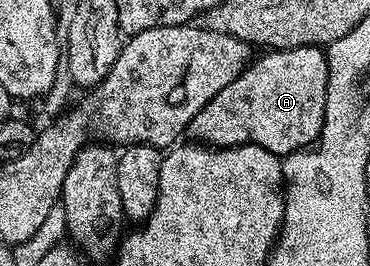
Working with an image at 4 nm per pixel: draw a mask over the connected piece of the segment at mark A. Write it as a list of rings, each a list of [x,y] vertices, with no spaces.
[[[322,47],[264,51],[193,118],[190,139],[213,148],[256,144],[274,156],[285,157],[309,146],[319,136],[328,82],[327,54]]]

